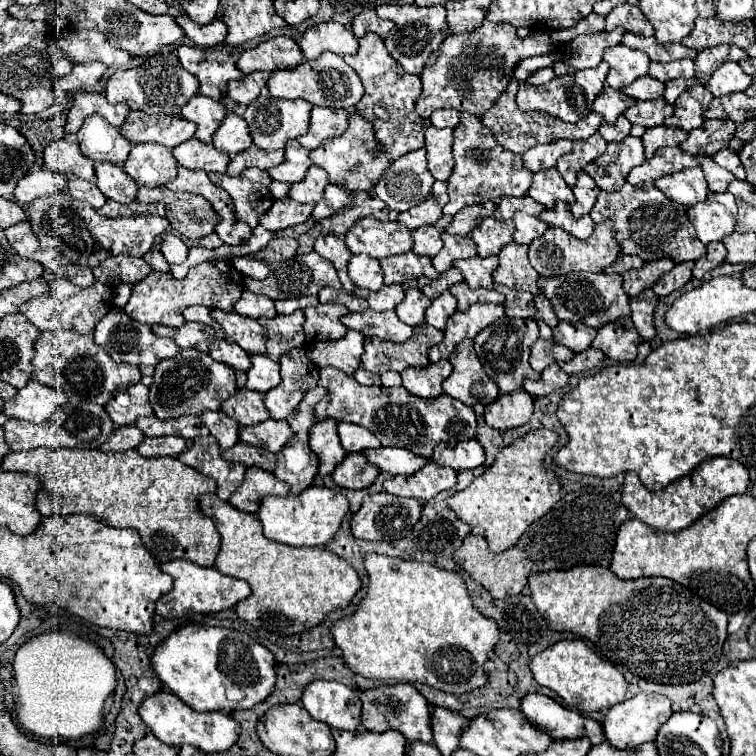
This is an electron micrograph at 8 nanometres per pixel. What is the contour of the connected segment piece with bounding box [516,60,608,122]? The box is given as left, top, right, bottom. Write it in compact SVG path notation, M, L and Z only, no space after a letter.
M602 60L598 68L578 70L572 76L554 78L552 82L548 82L544 86L538 86L538 88L530 86L526 82L518 82L516 104L520 106L520 110L542 110L542 112L558 116L566 122L578 122L578 120L582 120L584 116L588 116L592 112L592 102L594 102L596 94L604 88L606 74L608 74L608 64Z

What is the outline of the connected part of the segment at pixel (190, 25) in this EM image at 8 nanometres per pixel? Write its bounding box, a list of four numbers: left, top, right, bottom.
[176,16,226,48]

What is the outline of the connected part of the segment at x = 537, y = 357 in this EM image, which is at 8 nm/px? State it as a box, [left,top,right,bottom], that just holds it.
[530,338,574,372]

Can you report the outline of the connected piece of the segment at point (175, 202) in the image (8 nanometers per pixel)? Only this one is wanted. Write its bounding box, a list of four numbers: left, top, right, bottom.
[136,186,218,240]

